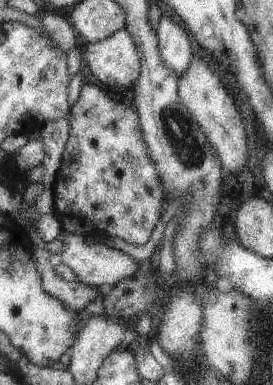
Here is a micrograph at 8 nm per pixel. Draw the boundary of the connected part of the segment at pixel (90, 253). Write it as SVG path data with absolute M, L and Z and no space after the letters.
M65 231L61 232L59 239L62 245L61 253L59 253L61 263L67 265L74 273L75 280L83 285L93 288L97 288L103 283L115 285L128 277L135 276L135 269L137 269L135 263L131 265L131 259L127 255L123 255L123 252L115 251L115 248L106 247L102 243L98 244L97 241L87 245L81 235L77 235L77 233L67 234Z

